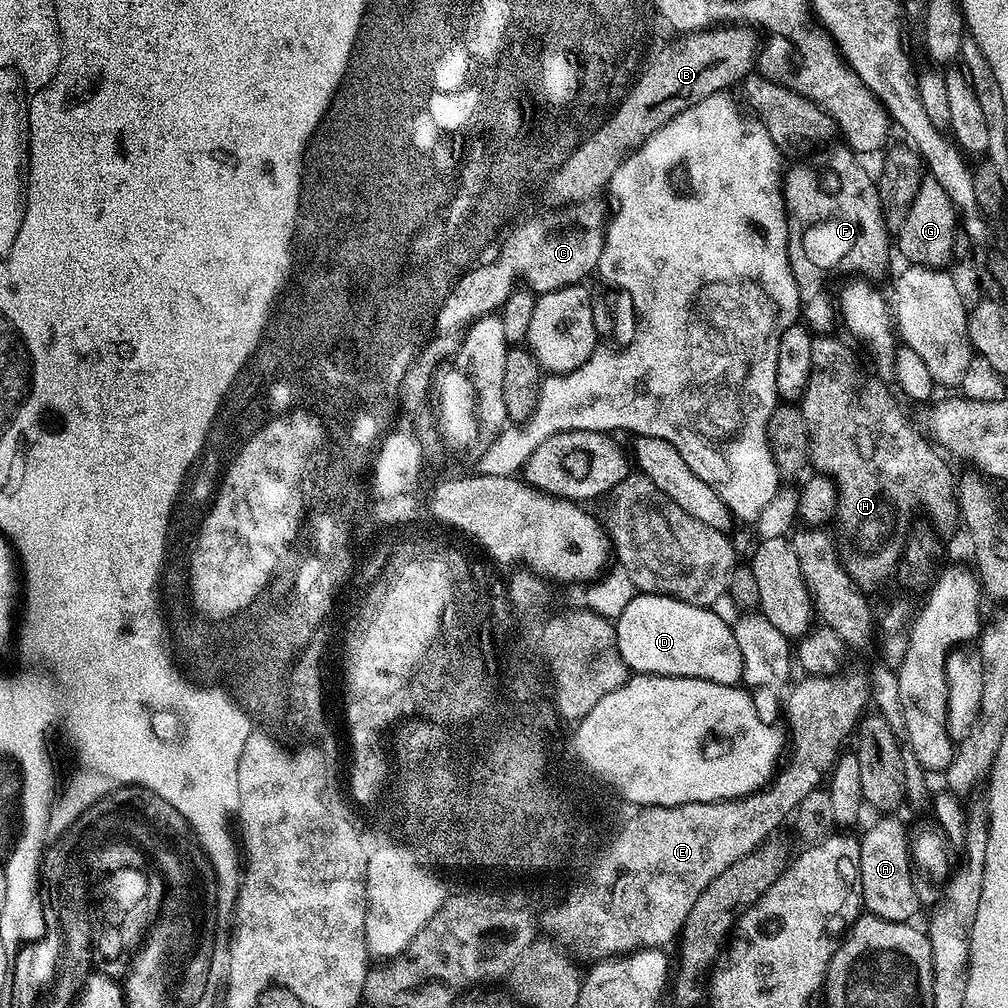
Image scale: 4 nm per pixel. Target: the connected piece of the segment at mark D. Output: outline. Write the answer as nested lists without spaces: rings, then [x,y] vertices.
[[[640,592],[614,621],[618,650],[625,664],[633,673],[646,676],[689,676],[719,684],[739,685],[744,674],[744,663],[742,650],[738,650],[738,642],[732,633],[733,625],[727,624],[718,613],[712,611],[716,610],[708,606],[691,604],[685,600],[676,600],[673,596]]]

